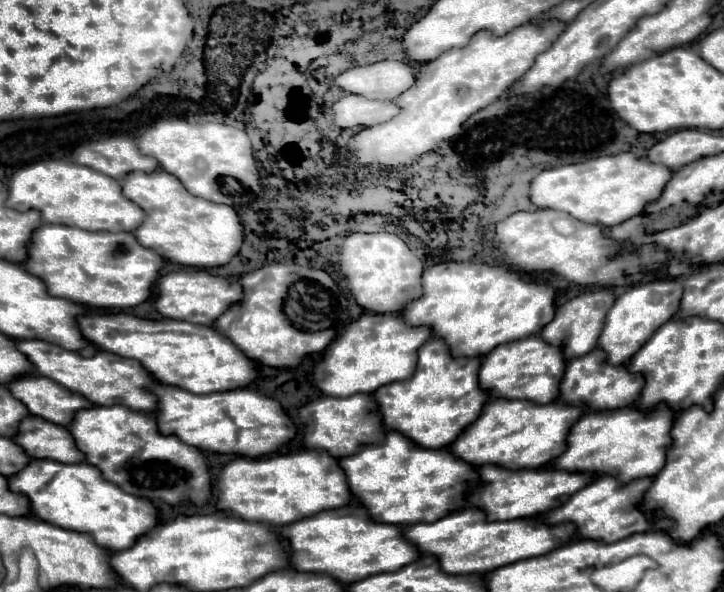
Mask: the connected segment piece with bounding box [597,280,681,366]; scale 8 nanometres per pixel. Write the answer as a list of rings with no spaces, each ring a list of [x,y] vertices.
[[[651,280],[639,286],[631,286],[627,292],[623,292],[607,312],[607,318],[597,342],[597,346],[607,354],[607,364],[613,364],[613,366],[625,364],[651,338],[651,334],[659,326],[663,326],[667,320],[673,318],[673,314],[677,312],[679,300],[681,300],[679,280]]]

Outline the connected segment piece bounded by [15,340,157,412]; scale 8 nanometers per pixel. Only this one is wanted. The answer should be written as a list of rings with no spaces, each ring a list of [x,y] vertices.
[[[15,340],[17,350],[29,358],[33,364],[33,370],[41,376],[47,376],[61,384],[63,388],[81,394],[95,406],[127,406],[131,410],[141,410],[141,412],[153,412],[157,406],[157,398],[147,392],[147,386],[153,386],[155,380],[141,368],[137,360],[129,358],[119,358],[111,352],[97,350],[93,356],[83,356],[81,352],[65,350],[57,344],[49,344],[45,340]]]

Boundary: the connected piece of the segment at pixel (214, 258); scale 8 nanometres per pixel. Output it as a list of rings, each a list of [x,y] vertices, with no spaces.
[[[131,172],[121,180],[123,196],[135,202],[143,212],[145,220],[133,230],[137,242],[145,248],[155,250],[169,262],[197,268],[213,268],[227,264],[243,242],[243,226],[237,212],[231,206],[215,204],[205,198],[191,196],[177,178],[157,172]]]

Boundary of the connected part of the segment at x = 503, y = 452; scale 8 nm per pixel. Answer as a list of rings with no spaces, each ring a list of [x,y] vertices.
[[[505,398],[489,400],[479,418],[449,444],[449,452],[477,468],[483,464],[495,464],[507,470],[543,468],[565,450],[569,428],[581,414],[583,408],[567,406],[559,400],[545,406],[533,406],[533,402],[505,402]]]

